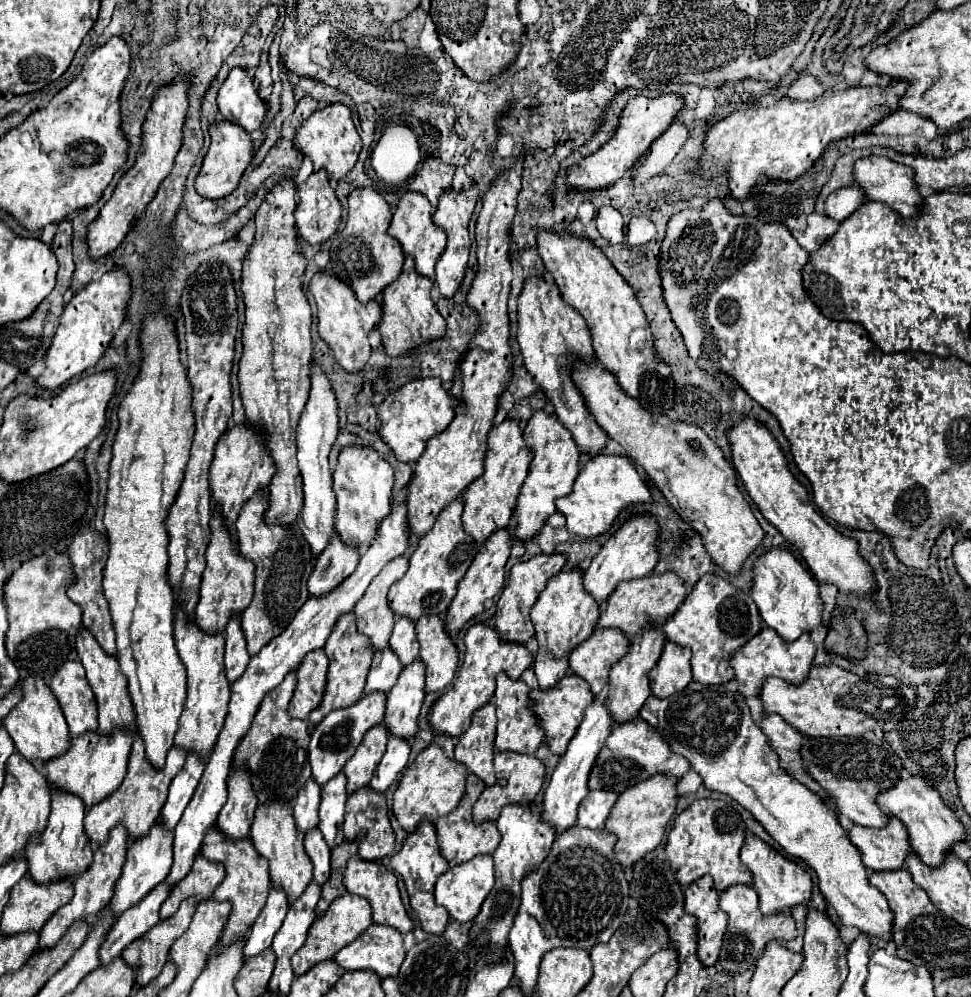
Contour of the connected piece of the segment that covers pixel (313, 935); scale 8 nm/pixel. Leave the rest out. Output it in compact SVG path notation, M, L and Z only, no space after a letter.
M344 894L338 900L334 900L330 904L330 908L326 910L326 914L322 918L316 918L314 924L308 930L308 938L304 942L304 946L292 956L292 970L296 976L302 976L304 972L308 972L312 966L316 966L322 960L334 958L340 948L348 946L350 942L354 942L368 926L372 924L372 910L370 904L354 894Z

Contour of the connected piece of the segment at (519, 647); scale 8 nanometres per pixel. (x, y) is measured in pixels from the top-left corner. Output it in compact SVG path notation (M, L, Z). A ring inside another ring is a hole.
M484 622L472 624L468 628L468 632L464 636L464 644L466 644L464 660L452 682L452 688L446 690L440 700L436 700L436 704L432 706L432 712L430 712L430 722L432 722L434 730L450 734L454 738L470 726L472 714L478 708L482 708L486 702L490 702L490 698L494 696L494 690L496 690L498 672L504 670L510 678L520 678L520 674L532 664L532 652L524 644L502 640L498 630Z

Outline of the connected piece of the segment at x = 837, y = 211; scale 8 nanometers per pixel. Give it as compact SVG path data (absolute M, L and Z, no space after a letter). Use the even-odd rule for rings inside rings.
M846 186L846 188L838 188L836 192L832 192L826 202L824 202L824 212L828 218L840 222L846 216L850 216L860 204L864 202L862 190L858 190L858 186Z

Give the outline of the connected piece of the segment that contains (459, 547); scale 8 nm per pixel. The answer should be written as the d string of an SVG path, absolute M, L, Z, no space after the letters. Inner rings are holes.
M454 500L436 518L432 530L418 540L416 550L410 554L410 566L396 584L390 586L388 606L396 618L408 618L416 622L420 616L444 616L454 594L456 584L466 574L474 556L478 554L478 544L462 530L462 500Z

